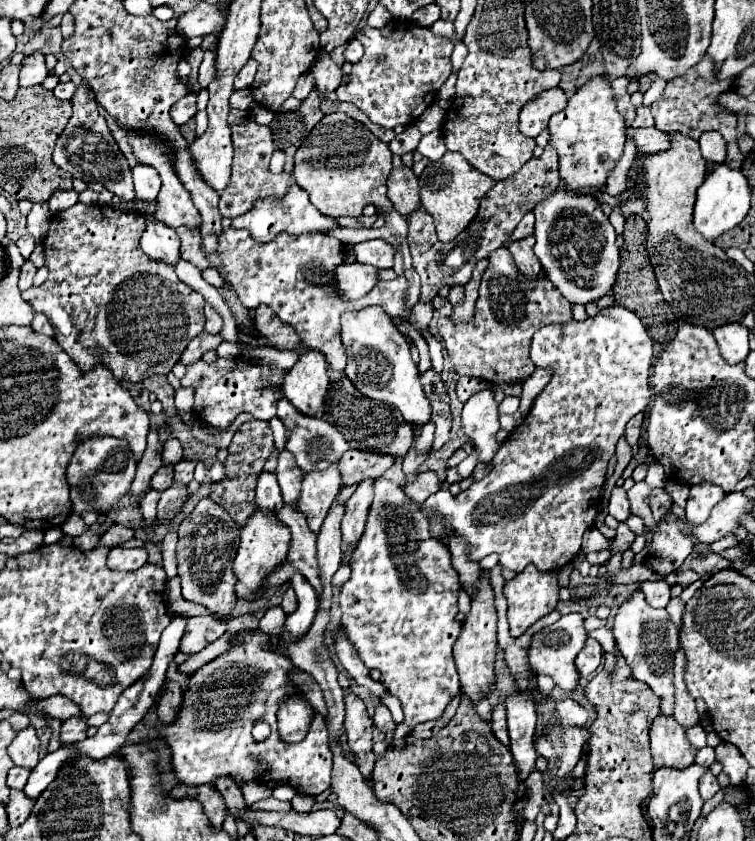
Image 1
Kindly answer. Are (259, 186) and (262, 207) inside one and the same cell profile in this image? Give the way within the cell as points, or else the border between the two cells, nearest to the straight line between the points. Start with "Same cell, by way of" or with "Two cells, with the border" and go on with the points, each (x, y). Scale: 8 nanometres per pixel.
Two cells, with the border (232, 219), (242, 216), (251, 210), (253, 202), (257, 198), (283, 198), (293, 182)

